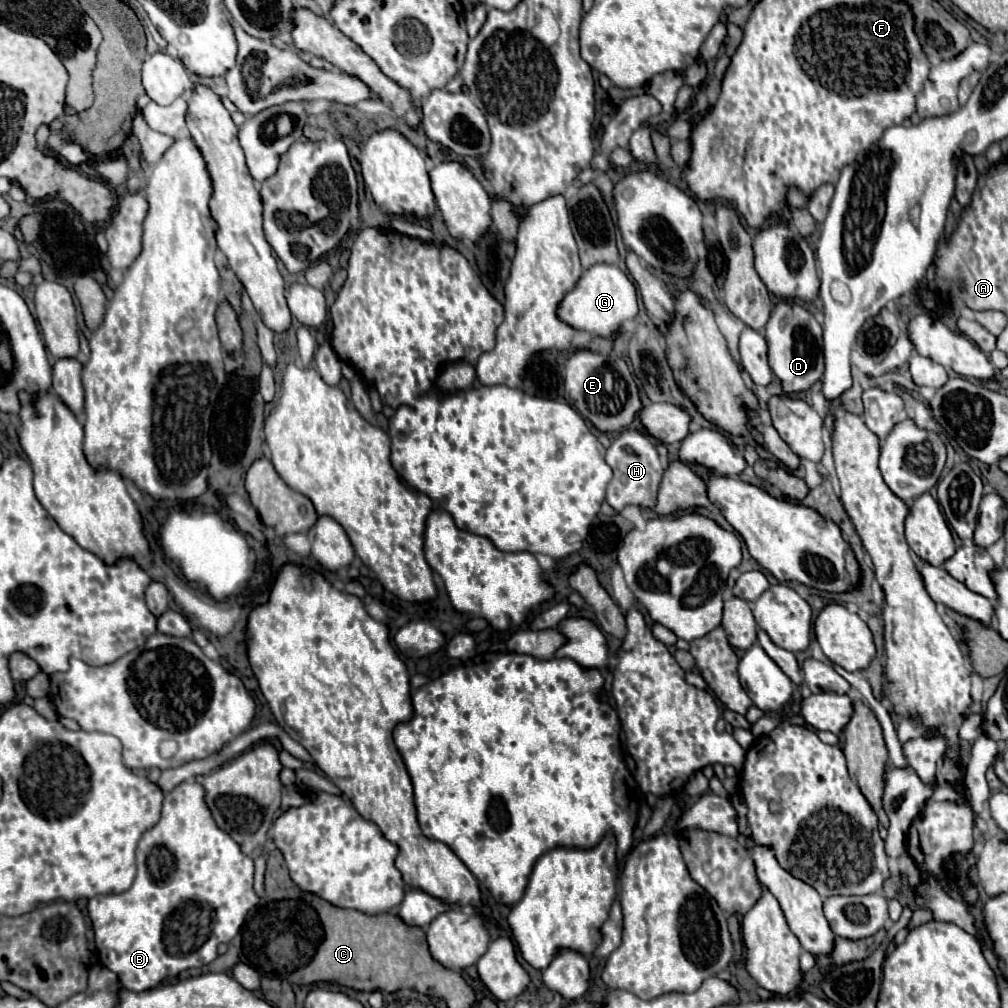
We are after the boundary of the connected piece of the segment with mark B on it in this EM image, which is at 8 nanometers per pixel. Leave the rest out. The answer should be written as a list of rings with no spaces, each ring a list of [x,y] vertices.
[[[181,782],[163,802],[159,822],[143,834],[137,846],[137,878],[127,892],[105,894],[89,900],[89,918],[95,930],[95,944],[101,962],[119,976],[131,992],[151,990],[165,978],[175,978],[187,968],[199,968],[217,958],[217,946],[231,942],[245,922],[245,916],[259,904],[253,892],[253,858],[245,856],[237,842],[217,828],[205,806],[205,790],[199,782]]]

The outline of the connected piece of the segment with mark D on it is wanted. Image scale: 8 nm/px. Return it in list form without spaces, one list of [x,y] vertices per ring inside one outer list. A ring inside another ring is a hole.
[[[779,302],[765,326],[767,358],[773,374],[781,380],[781,388],[787,394],[799,394],[809,390],[817,380],[821,380],[825,370],[821,326],[813,314],[793,302]]]

